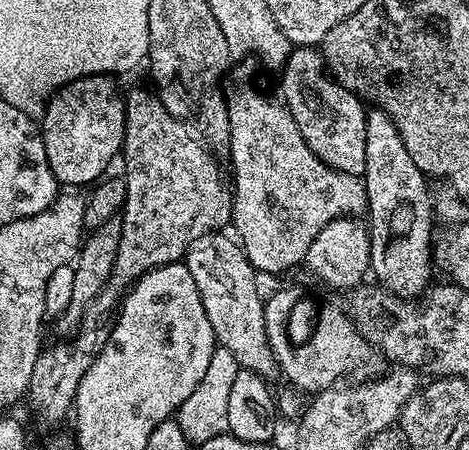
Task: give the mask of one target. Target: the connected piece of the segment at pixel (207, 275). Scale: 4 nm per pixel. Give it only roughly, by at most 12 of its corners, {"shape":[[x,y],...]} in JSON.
{"shape":[[224,232],[183,263],[217,344],[266,379],[267,339],[259,274]]}

